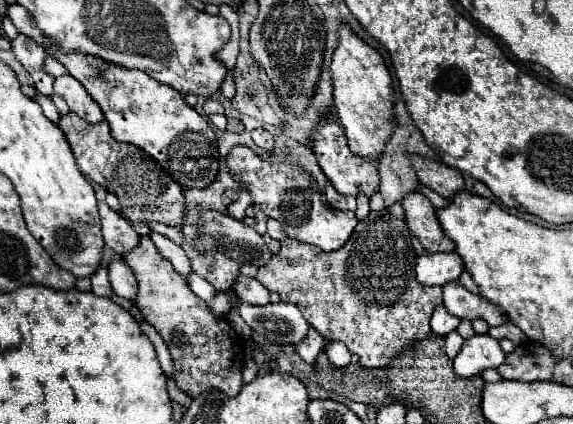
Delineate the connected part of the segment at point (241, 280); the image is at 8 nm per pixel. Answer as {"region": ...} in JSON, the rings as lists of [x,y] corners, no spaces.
{"region":[[[236,275],[234,277],[234,285],[232,289],[236,291],[236,295],[252,305],[266,305],[270,303],[270,293],[266,291],[266,287],[262,283],[258,283],[254,277],[248,275]]]}

